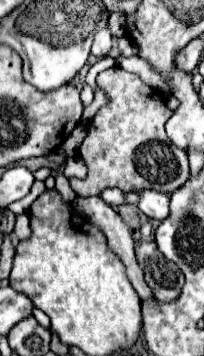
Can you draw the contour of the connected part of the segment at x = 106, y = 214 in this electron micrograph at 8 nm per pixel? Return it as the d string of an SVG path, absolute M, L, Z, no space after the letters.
M78 196L72 202L72 206L76 208L76 212L86 216L92 224L102 228L102 232L104 232L104 236L108 240L108 246L120 256L120 260L128 268L128 278L134 284L140 300L156 304L156 298L154 298L152 290L144 282L142 268L136 262L132 232L130 232L128 224L122 220L122 216L114 208L110 208L100 196L88 196L88 198Z

